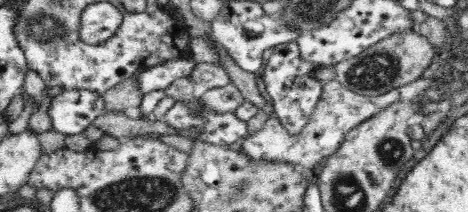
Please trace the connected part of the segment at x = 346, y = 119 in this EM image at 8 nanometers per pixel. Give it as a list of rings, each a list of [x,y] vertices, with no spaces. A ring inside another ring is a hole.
[[[422,77],[414,80],[414,82],[408,82],[404,86],[398,86],[394,90],[385,91],[384,94],[362,96],[344,88],[338,82],[338,79],[332,79],[323,84],[320,100],[316,102],[316,108],[314,108],[308,124],[297,135],[290,135],[279,119],[271,115],[257,133],[253,133],[242,140],[241,148],[243,149],[239,151],[248,155],[250,161],[292,163],[300,168],[305,175],[313,176],[322,165],[324,158],[334,154],[340,148],[340,144],[344,142],[346,134],[352,128],[356,128],[364,120],[376,116],[380,110],[388,108],[390,104],[394,104],[398,100],[416,102],[426,92],[426,88],[430,88],[432,84],[434,84],[434,78],[426,79]]]

